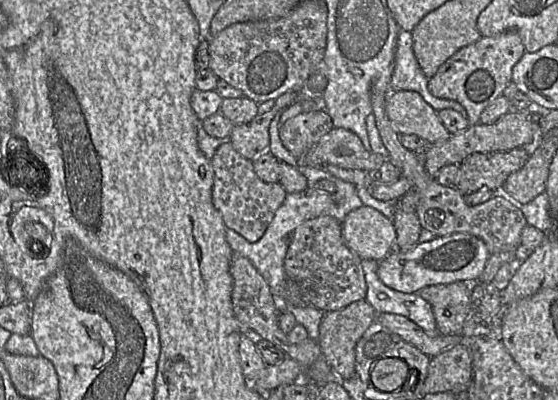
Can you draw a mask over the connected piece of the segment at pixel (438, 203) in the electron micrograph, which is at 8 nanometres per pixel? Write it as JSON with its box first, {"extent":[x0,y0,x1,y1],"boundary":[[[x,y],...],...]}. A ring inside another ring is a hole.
{"extent":[370,91,527,254],"boundary":[[[371,91],[370,99],[376,126],[388,151],[388,159],[399,168],[400,176],[407,178],[411,189],[416,192],[416,214],[423,229],[438,237],[457,232],[471,234],[486,244],[490,254],[517,250],[521,247],[521,233],[527,221],[519,205],[501,192],[494,192],[494,195],[483,203],[474,206],[467,205],[463,194],[457,188],[439,184],[435,176],[431,176],[426,171],[423,152],[408,150],[400,143],[399,135],[401,134],[392,128],[387,117],[386,92]]]}

